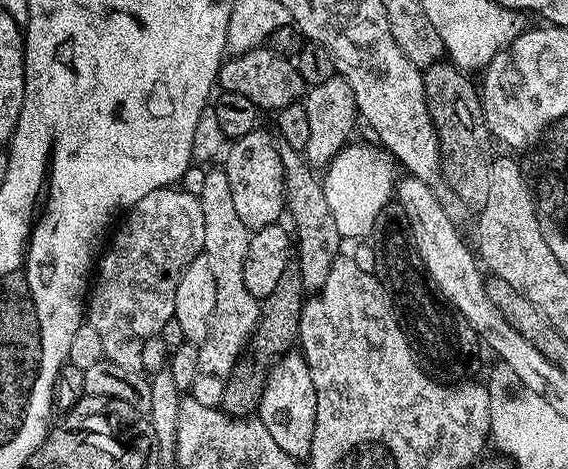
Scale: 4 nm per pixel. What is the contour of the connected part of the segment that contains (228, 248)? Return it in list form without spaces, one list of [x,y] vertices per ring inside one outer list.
[[[211,166],[205,171],[205,186],[201,186],[199,201],[205,218],[205,242],[202,255],[213,270],[213,283],[217,286],[217,302],[213,305],[213,318],[209,334],[199,345],[199,371],[214,376],[228,377],[240,362],[251,336],[258,326],[260,301],[245,287],[245,254],[249,254],[251,232],[237,218],[233,194],[229,191],[229,178],[222,167]]]

